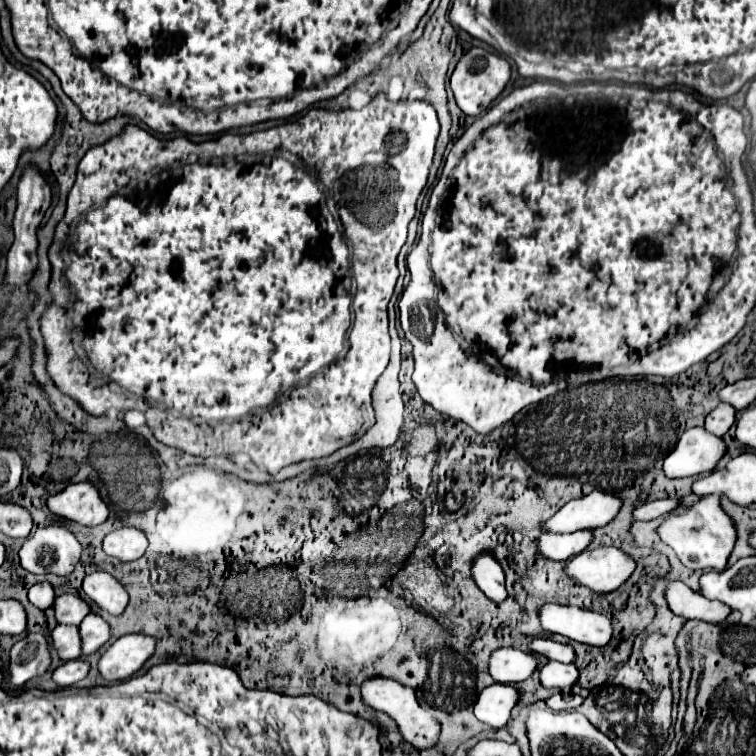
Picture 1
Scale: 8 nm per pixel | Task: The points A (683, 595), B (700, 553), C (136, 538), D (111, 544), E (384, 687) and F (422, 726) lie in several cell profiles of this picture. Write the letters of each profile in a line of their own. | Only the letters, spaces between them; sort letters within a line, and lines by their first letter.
A
B
C D
E F

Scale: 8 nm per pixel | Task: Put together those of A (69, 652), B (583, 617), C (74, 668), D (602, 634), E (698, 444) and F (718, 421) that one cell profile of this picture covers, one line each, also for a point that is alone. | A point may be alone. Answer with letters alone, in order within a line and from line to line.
A
B D
C
E
F

